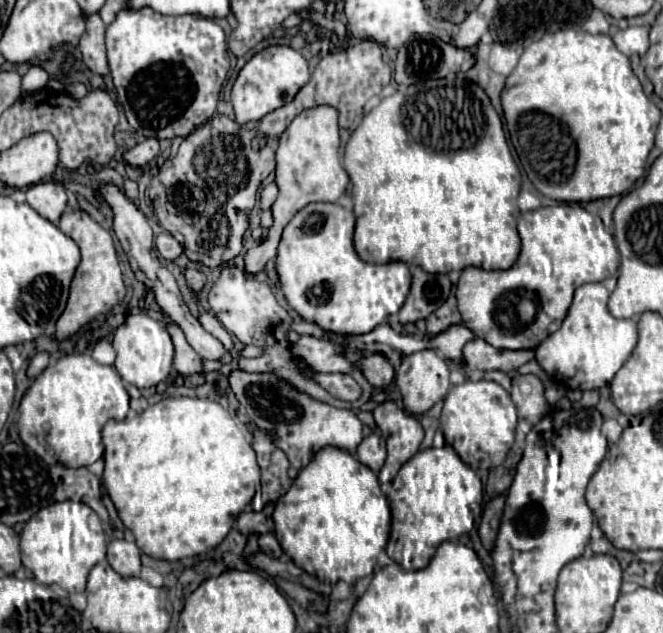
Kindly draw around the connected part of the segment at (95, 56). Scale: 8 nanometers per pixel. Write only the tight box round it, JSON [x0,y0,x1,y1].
[78,14,108,76]

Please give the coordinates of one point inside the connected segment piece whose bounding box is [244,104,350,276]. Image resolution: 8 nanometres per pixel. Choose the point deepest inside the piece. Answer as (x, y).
(308, 169)

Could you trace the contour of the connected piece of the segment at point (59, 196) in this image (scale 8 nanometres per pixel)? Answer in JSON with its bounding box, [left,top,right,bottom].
[26,182,66,226]

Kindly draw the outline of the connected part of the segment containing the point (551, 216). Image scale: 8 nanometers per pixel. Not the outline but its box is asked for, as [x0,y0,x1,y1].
[456,202,622,350]

